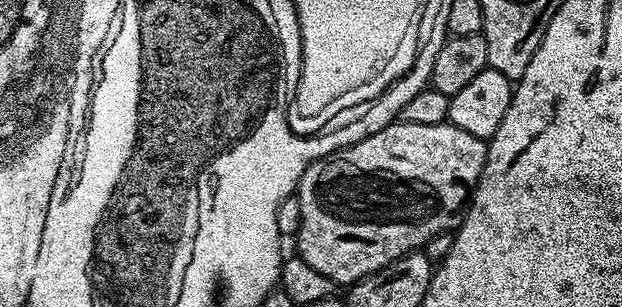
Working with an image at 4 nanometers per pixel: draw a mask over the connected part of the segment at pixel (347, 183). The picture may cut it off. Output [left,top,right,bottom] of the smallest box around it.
[294,121,487,285]

